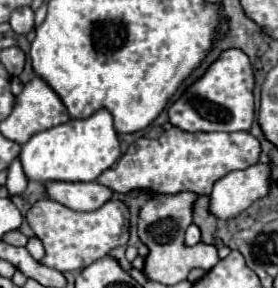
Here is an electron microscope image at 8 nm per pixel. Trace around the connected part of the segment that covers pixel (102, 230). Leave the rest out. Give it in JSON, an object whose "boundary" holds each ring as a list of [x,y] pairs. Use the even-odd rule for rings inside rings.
{"boundary":[[[41,199],[27,211],[27,223],[45,247],[45,257],[39,263],[57,271],[85,269],[91,261],[109,255],[111,249],[127,245],[129,241],[129,209],[117,199],[107,201],[101,209],[90,212],[74,211],[57,201]]]}

